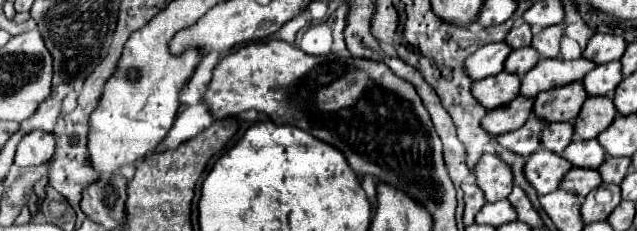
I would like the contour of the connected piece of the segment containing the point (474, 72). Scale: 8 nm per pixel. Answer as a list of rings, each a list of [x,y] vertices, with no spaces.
[[[488,43],[480,47],[476,53],[472,53],[464,65],[466,73],[472,81],[480,81],[484,77],[494,77],[504,69],[504,59],[510,55],[508,45],[504,43]]]

